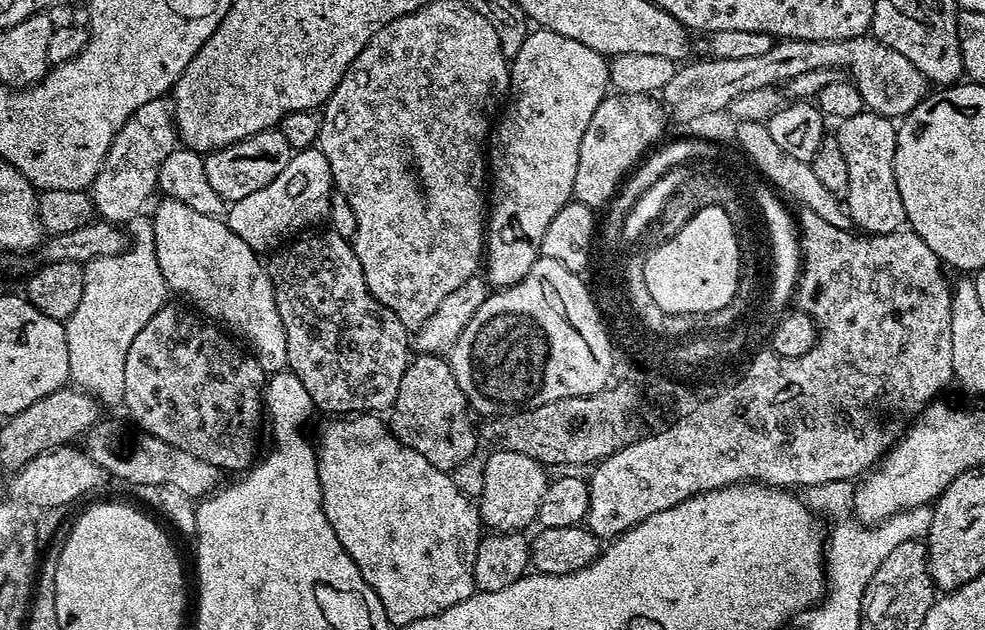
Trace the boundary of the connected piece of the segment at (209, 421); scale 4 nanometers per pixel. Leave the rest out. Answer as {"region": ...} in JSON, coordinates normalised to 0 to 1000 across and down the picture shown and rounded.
{"region":[[[168,486],[160,492],[160,498],[156,498],[156,505],[152,505],[152,511],[148,511],[148,517],[144,517],[144,524],[140,524],[136,543],[132,543],[132,557],[128,562],[125,646],[130,646],[130,654],[134,659],[131,660],[133,671],[137,673],[139,679],[143,679],[146,686],[150,686],[156,695],[164,695],[164,702],[173,702],[173,708],[181,708],[181,714],[189,714],[189,721],[197,721],[197,727],[205,727],[225,746],[231,746],[231,743],[251,746],[256,741],[261,729],[260,697],[264,692],[264,665],[269,665],[270,660],[270,592],[268,583],[260,573],[259,563],[253,562],[251,557],[248,560],[239,546],[241,541],[230,525],[224,524],[218,513],[204,505],[198,494],[195,495],[190,495],[187,489]]]}

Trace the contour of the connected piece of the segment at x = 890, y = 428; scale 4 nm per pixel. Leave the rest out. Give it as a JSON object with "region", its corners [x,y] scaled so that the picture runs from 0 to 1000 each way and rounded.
{"region":[[[819,333],[812,338],[814,340],[812,346],[810,343],[810,373],[817,398],[817,422],[812,432],[806,470],[812,483],[814,495],[822,498],[828,510],[830,529],[828,548],[818,562],[814,562],[810,573],[788,570],[788,565],[781,565],[781,562],[771,563],[770,573],[764,578],[763,590],[759,590],[758,602],[743,622],[743,635],[749,629],[747,644],[753,644],[753,648],[743,651],[743,654],[749,654],[749,657],[743,657],[749,663],[749,667],[743,667],[743,670],[749,670],[747,673],[749,683],[743,683],[743,695],[741,692],[739,695],[719,695],[719,698],[711,702],[707,708],[707,714],[698,714],[692,708],[684,711],[684,695],[676,695],[676,756],[674,756],[676,765],[660,765],[660,778],[627,778],[627,781],[623,781],[623,787],[613,787],[613,806],[597,810],[595,821],[595,835],[604,851],[624,854],[636,841],[648,835],[648,829],[660,822],[660,816],[680,810],[684,803],[696,797],[703,787],[714,781],[724,781],[742,768],[766,765],[783,768],[786,775],[804,778],[809,771],[847,765],[853,760],[869,762],[876,757],[886,740],[892,738],[906,706],[914,697],[920,679],[920,673],[917,673],[918,660],[926,663],[937,654],[953,630],[950,627],[962,608],[964,611],[968,608],[969,560],[964,557],[964,492],[966,490],[968,459],[964,456],[964,444],[962,451],[961,441],[958,440],[959,427],[956,424],[954,411],[948,403],[948,397],[944,397],[944,390],[940,390],[940,384],[936,384],[936,378],[932,378],[932,371],[925,365],[905,368],[898,375],[870,371],[865,365],[843,359],[838,348]]]}

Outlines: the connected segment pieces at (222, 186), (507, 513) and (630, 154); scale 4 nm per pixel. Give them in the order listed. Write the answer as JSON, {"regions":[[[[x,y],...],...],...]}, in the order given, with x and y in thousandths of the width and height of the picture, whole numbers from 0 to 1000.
{"regions":[[[[282,206],[263,210],[254,219],[242,224],[228,235],[222,235],[220,241],[213,241],[207,248],[209,263],[209,283],[213,283],[213,295],[225,308],[228,321],[245,317],[250,308],[258,308],[258,302],[266,302],[266,295],[274,295],[286,270],[295,257],[298,237],[294,225]]],[[[504,714],[491,737],[491,770],[487,775],[487,829],[492,840],[505,844],[532,844],[545,830],[546,803],[558,767],[553,738],[525,717]]],[[[625,146],[613,154],[613,160],[603,175],[603,187],[599,187],[599,200],[595,200],[595,213],[591,213],[591,225],[587,232],[587,270],[583,276],[583,302],[581,310],[584,322],[594,324],[596,330],[609,333],[617,316],[624,313],[631,287],[650,260],[650,246],[663,232],[671,227],[670,214],[674,202],[680,197],[676,171],[665,151],[631,149]]]]}

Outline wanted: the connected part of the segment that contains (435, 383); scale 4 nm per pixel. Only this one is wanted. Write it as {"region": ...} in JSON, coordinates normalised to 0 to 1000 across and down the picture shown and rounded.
{"region":[[[426,562],[415,576],[412,594],[408,594],[408,613],[404,613],[404,632],[400,632],[396,659],[399,689],[416,708],[416,714],[424,714],[437,740],[445,740],[450,749],[458,751],[459,743],[473,735],[483,711],[475,633],[469,625],[465,600],[461,600],[461,587],[451,565]]]}

